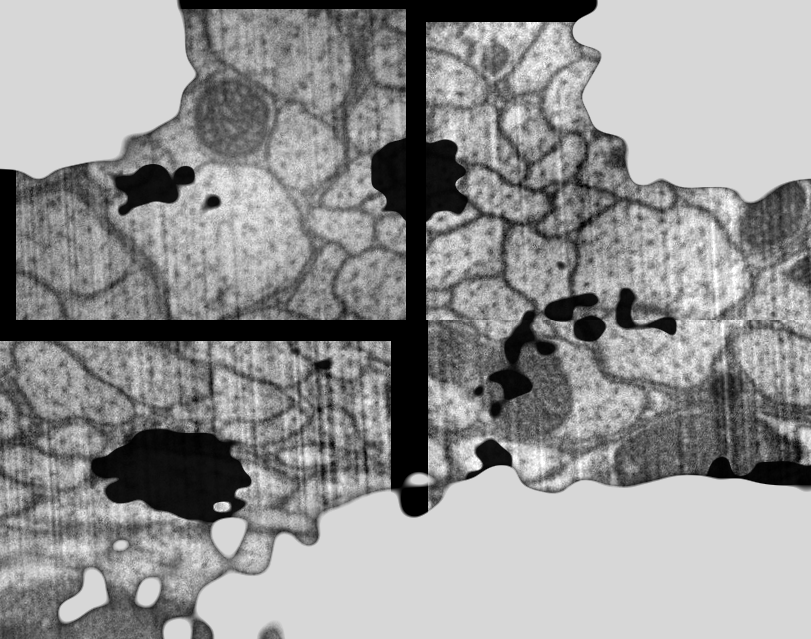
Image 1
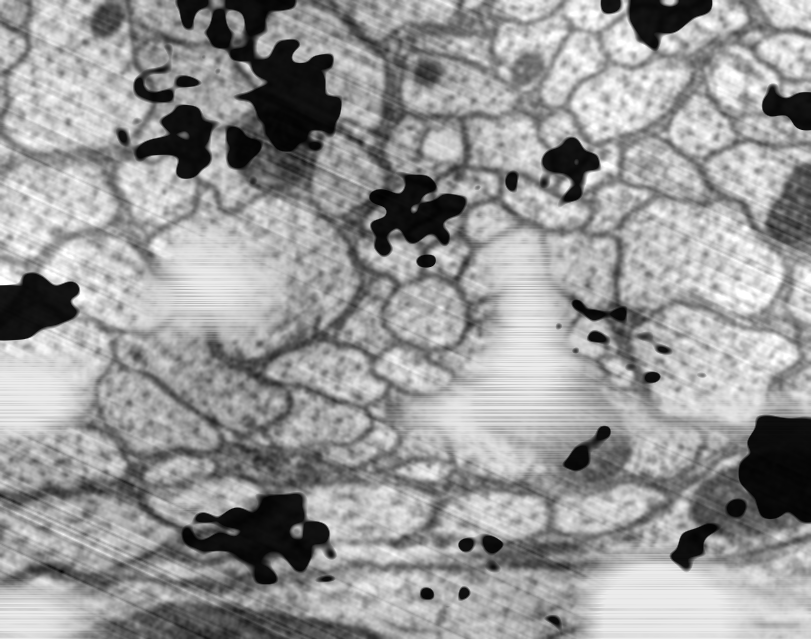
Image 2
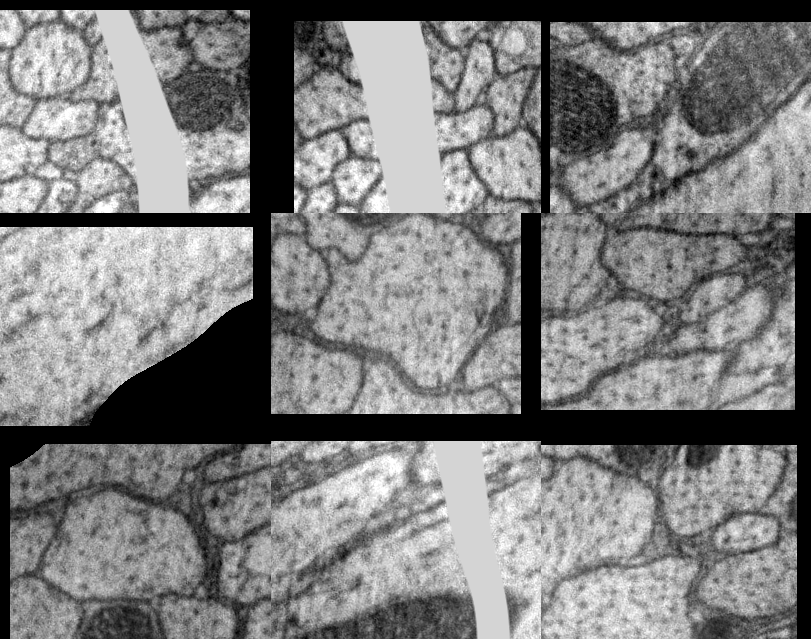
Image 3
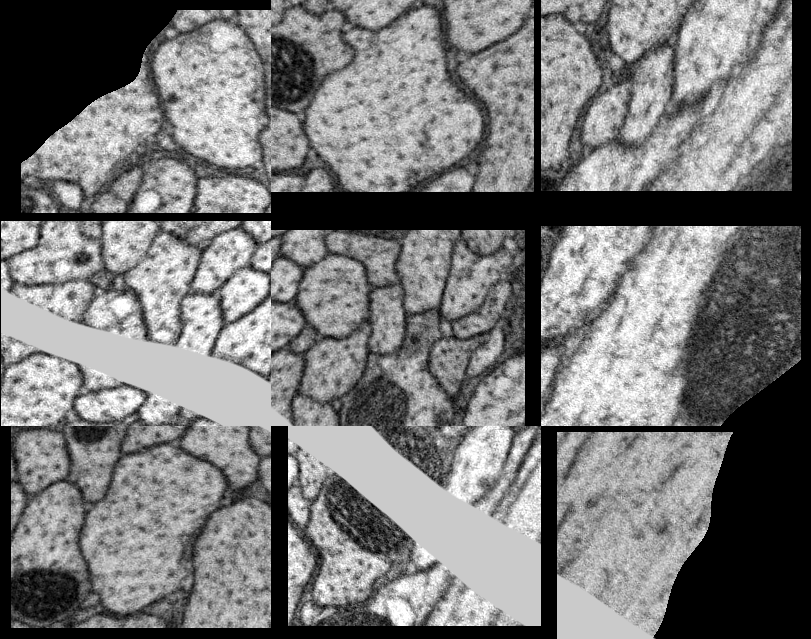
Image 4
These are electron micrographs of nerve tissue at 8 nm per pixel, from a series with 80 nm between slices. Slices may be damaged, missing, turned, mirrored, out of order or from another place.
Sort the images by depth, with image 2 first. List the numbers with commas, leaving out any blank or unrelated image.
2, 3, 1, 4

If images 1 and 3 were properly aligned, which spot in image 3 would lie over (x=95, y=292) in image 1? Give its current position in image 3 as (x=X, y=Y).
(x=353, y=406)

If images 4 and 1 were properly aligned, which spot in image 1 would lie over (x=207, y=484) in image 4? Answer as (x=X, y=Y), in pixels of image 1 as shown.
(x=597, y=288)

